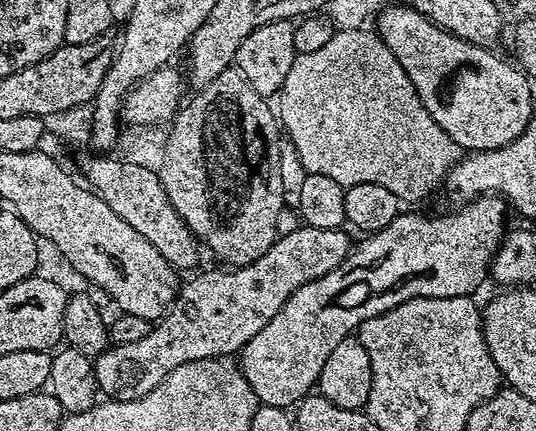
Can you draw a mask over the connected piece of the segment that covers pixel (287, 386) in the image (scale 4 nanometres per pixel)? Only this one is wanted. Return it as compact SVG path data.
M481 195L478 199L473 199L470 203L456 206L451 210L455 211L449 212L448 215L407 215L407 213L400 213L396 219L389 221L389 225L385 225L385 229L370 232L366 237L360 238L363 240L360 243L358 240L352 246L347 259L341 261L341 265L337 265L337 269L325 273L325 277L321 277L317 281L309 281L309 285L301 285L301 289L297 289L297 293L293 293L293 297L289 297L289 301L285 301L285 305L281 305L281 313L277 313L277 317L273 317L273 321L269 321L269 325L265 325L265 329L261 329L261 333L257 333L257 337L253 337L253 341L249 341L243 346L243 350L237 359L245 381L249 381L256 400L262 406L291 409L298 405L304 395L308 394L318 384L321 369L325 369L325 361L329 361L329 353L333 353L333 349L337 349L337 345L341 345L341 341L345 341L352 333L358 332L359 327L365 321L369 321L381 313L389 313L389 309L393 309L410 299L471 297L476 294L474 291L483 282L488 282L491 263L495 260L495 255L499 251L499 245L503 242L505 234L503 214L509 211L507 200L497 195Z

